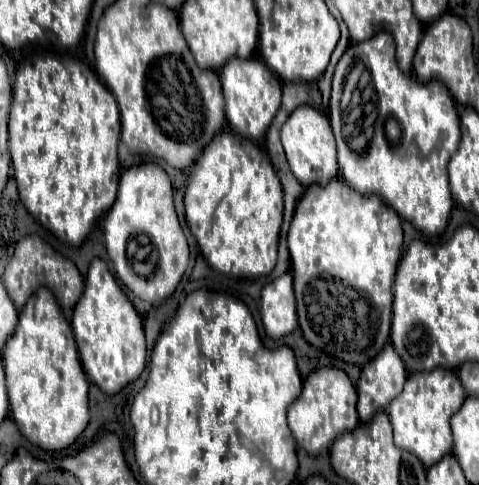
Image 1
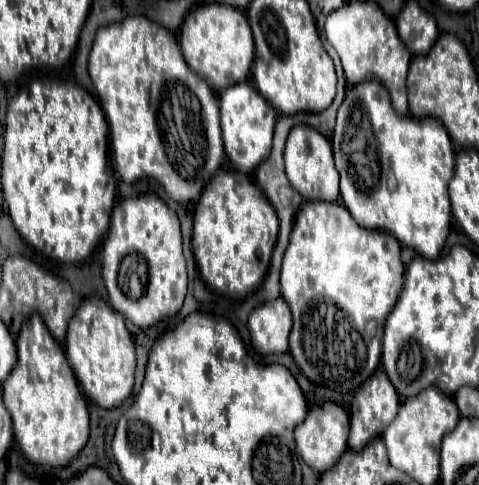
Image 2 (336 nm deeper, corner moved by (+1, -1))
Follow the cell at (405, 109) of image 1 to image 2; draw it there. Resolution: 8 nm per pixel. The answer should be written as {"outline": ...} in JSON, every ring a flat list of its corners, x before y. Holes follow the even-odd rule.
{"outline":[[373,80,347,90,347,96,337,112,331,146,335,166,341,174,341,200,351,212,353,220,361,228,389,232,407,248,419,252,429,260,435,260,449,234,451,206,447,184,455,168,453,144,443,124,435,118,415,120,409,116,399,116,391,106,389,92]]}

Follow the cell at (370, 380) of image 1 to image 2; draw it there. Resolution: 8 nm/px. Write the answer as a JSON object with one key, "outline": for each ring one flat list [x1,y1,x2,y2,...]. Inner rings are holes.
{"outline":[[377,370,355,392,351,402,349,448,365,448,369,440,381,436,395,420,399,396,383,370]]}

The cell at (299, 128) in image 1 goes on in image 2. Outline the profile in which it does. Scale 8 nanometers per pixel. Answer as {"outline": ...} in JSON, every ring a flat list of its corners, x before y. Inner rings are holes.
{"outline":[[299,124,291,128,287,146,285,146,285,172,291,186,305,198,305,200,325,200,337,202,339,200,339,172,333,164,333,152,327,138,315,132,311,126]]}

